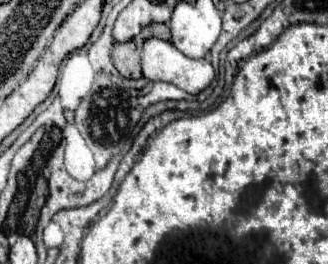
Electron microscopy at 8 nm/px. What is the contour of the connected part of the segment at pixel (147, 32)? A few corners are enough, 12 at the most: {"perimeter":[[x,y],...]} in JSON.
{"perimeter":[[153,23],[143,29],[143,39],[171,41],[169,27]]}

